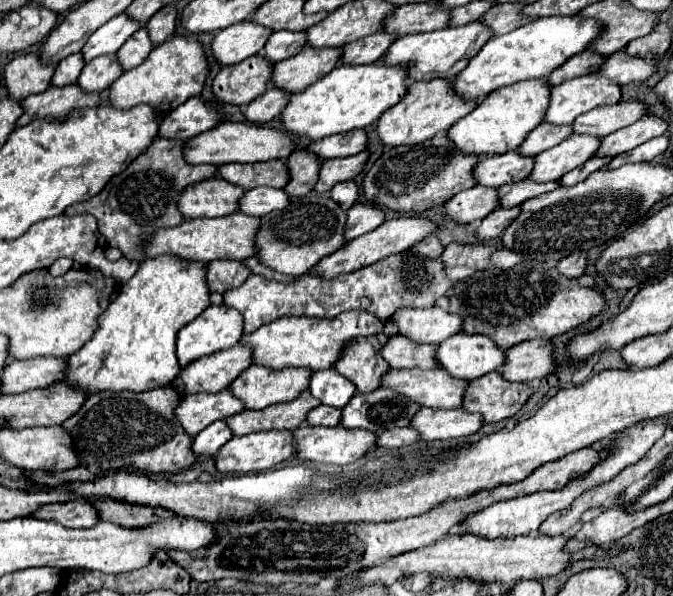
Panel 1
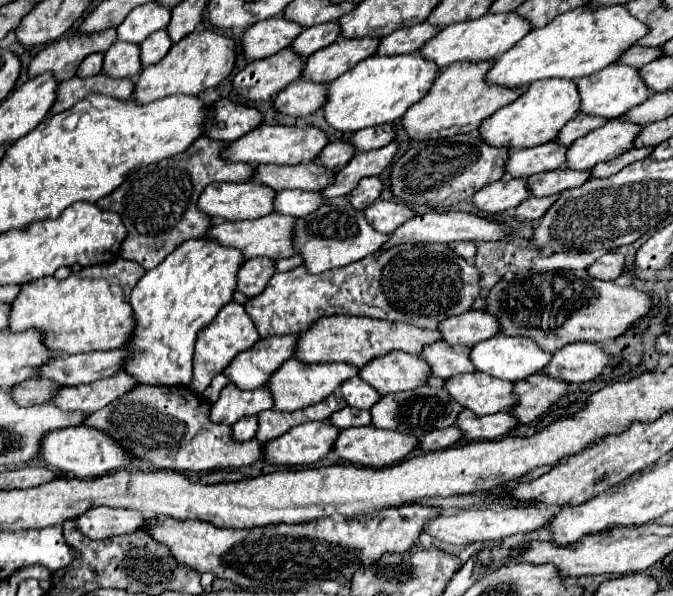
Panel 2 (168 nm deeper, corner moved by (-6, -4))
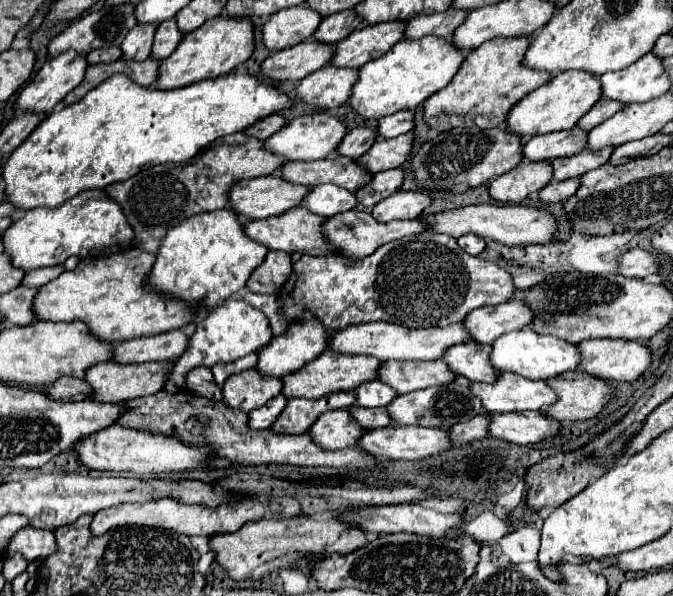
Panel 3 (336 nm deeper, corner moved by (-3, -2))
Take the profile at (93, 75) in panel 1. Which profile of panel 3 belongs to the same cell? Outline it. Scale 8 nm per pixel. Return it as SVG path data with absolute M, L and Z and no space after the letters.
M135 26L125 42L121 44L123 58L127 60L145 60L151 56L151 46L153 46L153 34L157 26Z

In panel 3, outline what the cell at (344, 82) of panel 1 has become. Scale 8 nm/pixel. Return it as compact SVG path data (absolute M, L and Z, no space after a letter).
M423 36L419 40L401 40L387 54L367 62L359 70L359 80L353 86L351 104L365 118L383 118L399 110L421 106L429 96L445 88L457 74L467 50L457 50L451 40Z

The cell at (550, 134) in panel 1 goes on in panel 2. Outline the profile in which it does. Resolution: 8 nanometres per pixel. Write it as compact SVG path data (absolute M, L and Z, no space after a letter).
M578 114L578 116L574 116L574 118L572 118L572 120L570 120L562 130L560 130L560 134L558 134L556 142L564 144L564 146L570 146L576 138L586 136L588 132L592 132L592 130L600 128L604 122L606 122L606 120L604 120L604 118L598 118L598 116Z

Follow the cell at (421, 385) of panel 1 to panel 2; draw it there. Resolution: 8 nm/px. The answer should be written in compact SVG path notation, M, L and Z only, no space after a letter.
M482 372L456 374L444 380L444 390L452 400L464 404L466 410L472 410L480 416L508 410L516 404L512 396L512 382L486 376Z

